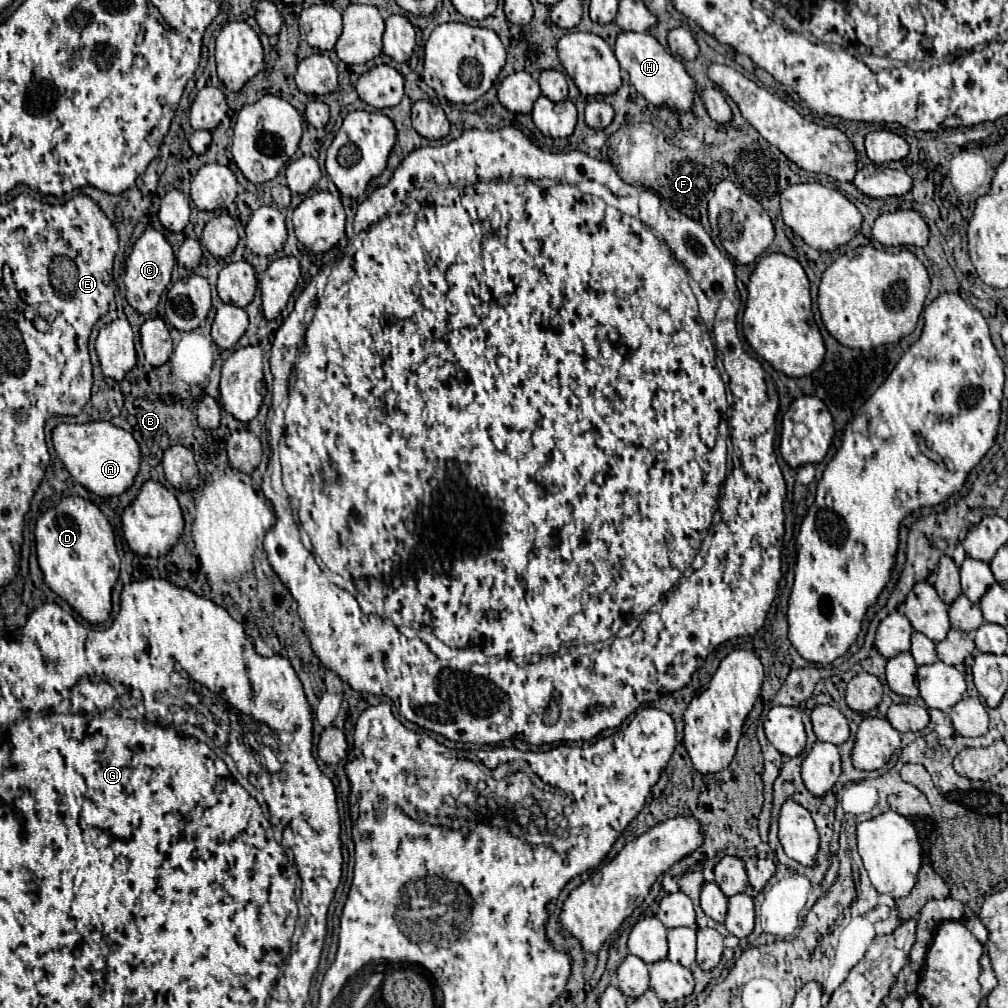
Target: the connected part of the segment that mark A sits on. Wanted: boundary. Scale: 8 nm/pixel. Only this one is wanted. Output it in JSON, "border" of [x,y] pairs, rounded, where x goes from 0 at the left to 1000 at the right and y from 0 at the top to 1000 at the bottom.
{"border":[[[90,418],[90,420],[61,420],[51,428],[55,447],[68,471],[80,479],[84,485],[100,491],[120,491],[134,475],[140,459],[138,441],[130,430],[120,424],[110,422],[108,418]]]}

